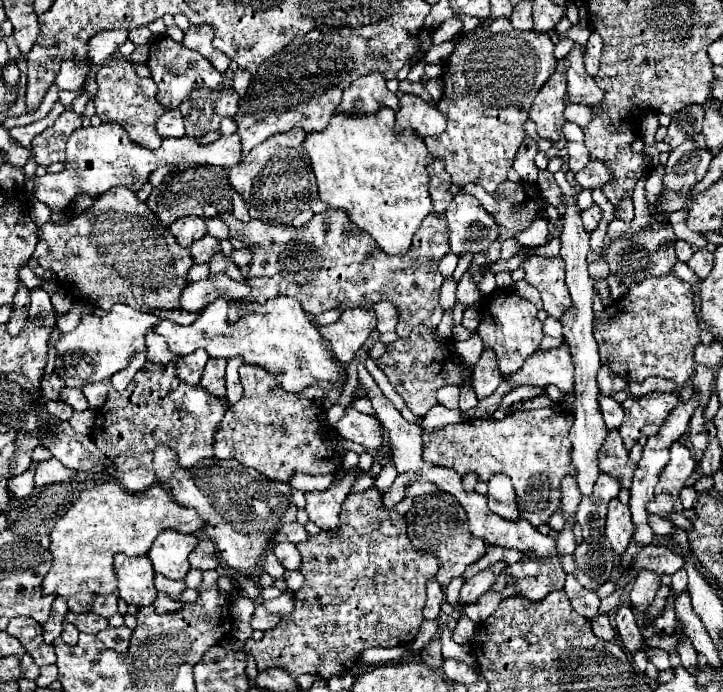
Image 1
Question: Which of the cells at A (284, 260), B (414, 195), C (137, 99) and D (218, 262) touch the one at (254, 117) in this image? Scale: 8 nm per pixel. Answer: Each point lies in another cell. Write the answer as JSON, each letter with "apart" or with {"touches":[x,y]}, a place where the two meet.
{"A":"apart","B":{"touches":[326,125]},"C":"apart","D":"apart"}

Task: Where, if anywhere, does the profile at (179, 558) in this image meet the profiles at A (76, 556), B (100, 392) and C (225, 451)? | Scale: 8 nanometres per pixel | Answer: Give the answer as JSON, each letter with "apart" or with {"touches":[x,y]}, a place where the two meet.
{"A":{"touches":[173,529]},"B":"apart","C":"apart"}

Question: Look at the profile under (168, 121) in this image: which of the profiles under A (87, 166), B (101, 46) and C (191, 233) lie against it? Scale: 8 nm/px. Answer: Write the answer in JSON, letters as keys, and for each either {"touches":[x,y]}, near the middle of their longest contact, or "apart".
{"A":{"touches":[174,137]},"B":"apart","C":"apart"}

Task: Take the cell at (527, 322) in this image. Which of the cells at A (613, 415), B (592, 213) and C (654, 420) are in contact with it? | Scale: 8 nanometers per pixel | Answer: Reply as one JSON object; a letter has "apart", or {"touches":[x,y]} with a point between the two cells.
{"A":"apart","B":"apart","C":"apart"}

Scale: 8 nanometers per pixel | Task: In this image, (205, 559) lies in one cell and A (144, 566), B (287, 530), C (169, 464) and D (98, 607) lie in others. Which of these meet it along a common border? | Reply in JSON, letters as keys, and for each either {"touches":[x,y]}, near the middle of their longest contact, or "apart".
{"A":"apart","B":"apart","C":{"touches":[215,547]},"D":"apart"}

